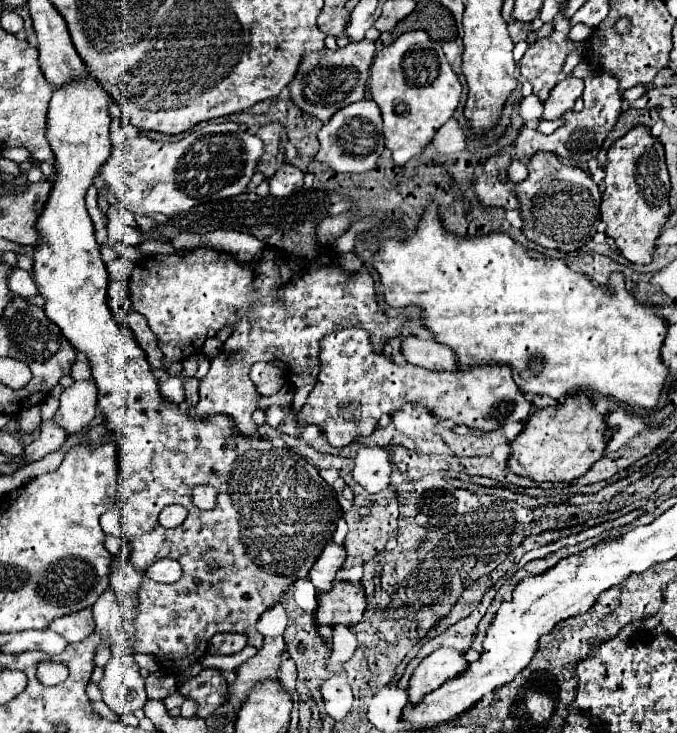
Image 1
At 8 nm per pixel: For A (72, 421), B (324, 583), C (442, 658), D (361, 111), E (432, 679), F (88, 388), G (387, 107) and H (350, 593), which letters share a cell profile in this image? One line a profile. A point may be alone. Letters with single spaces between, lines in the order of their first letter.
A F
B
C E
D
G
H

